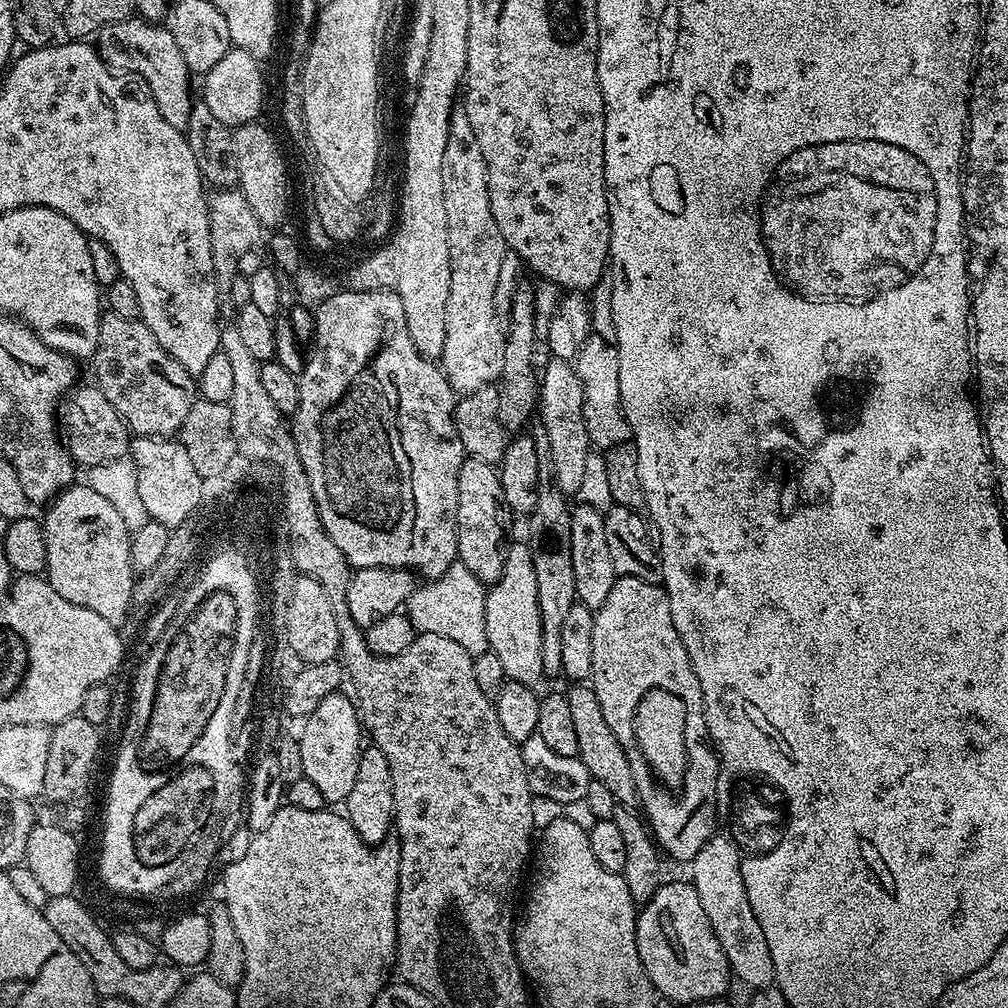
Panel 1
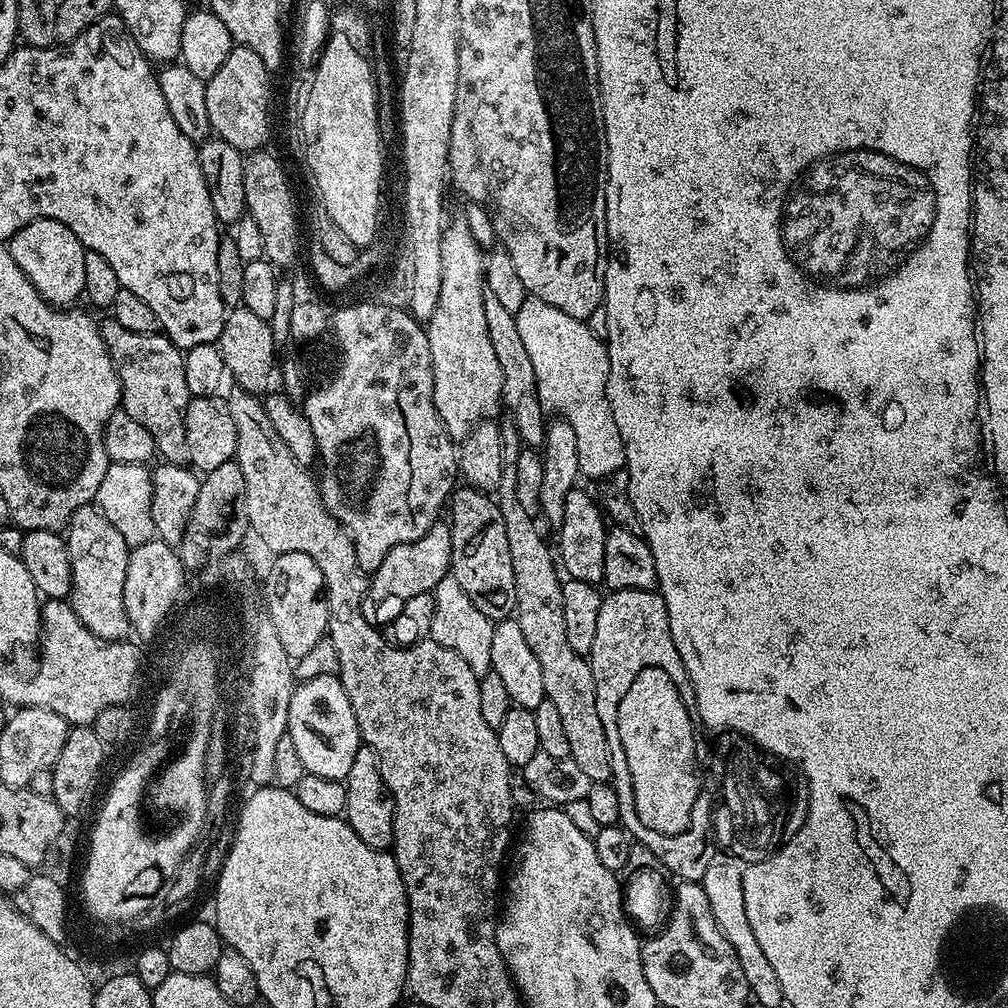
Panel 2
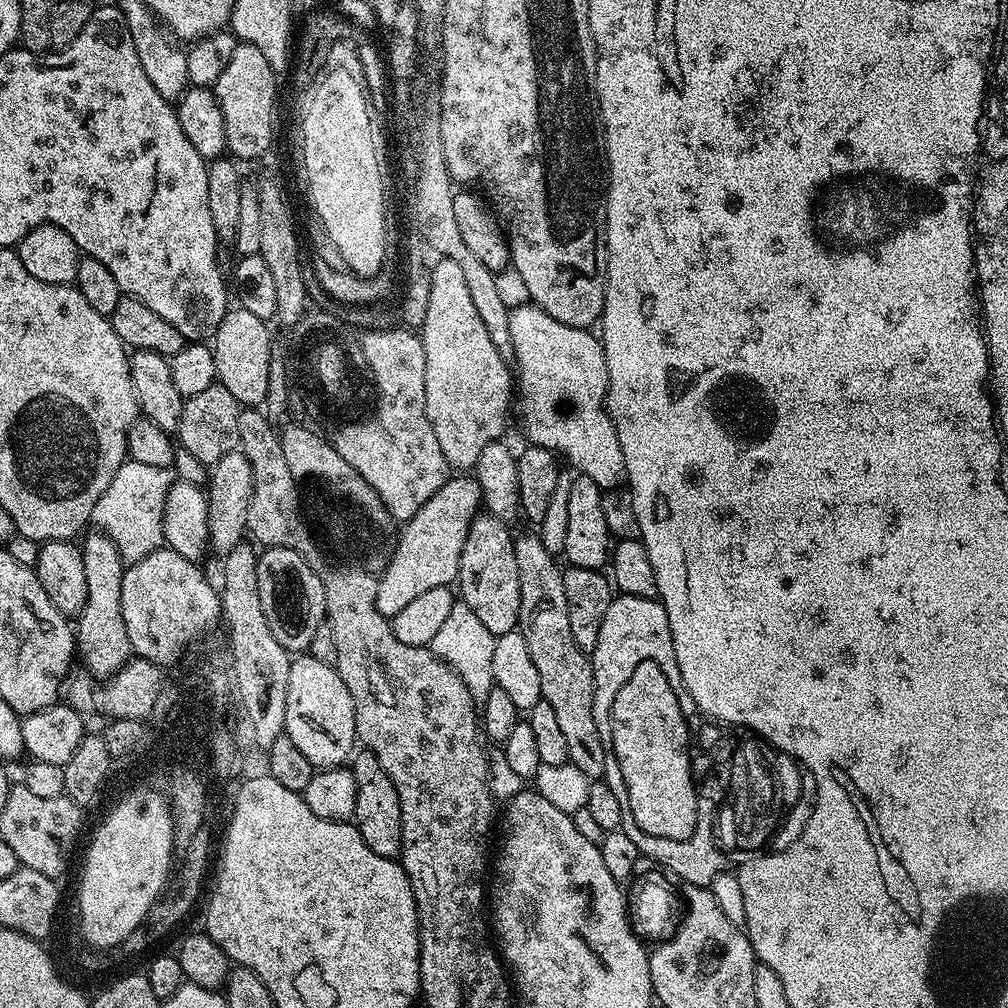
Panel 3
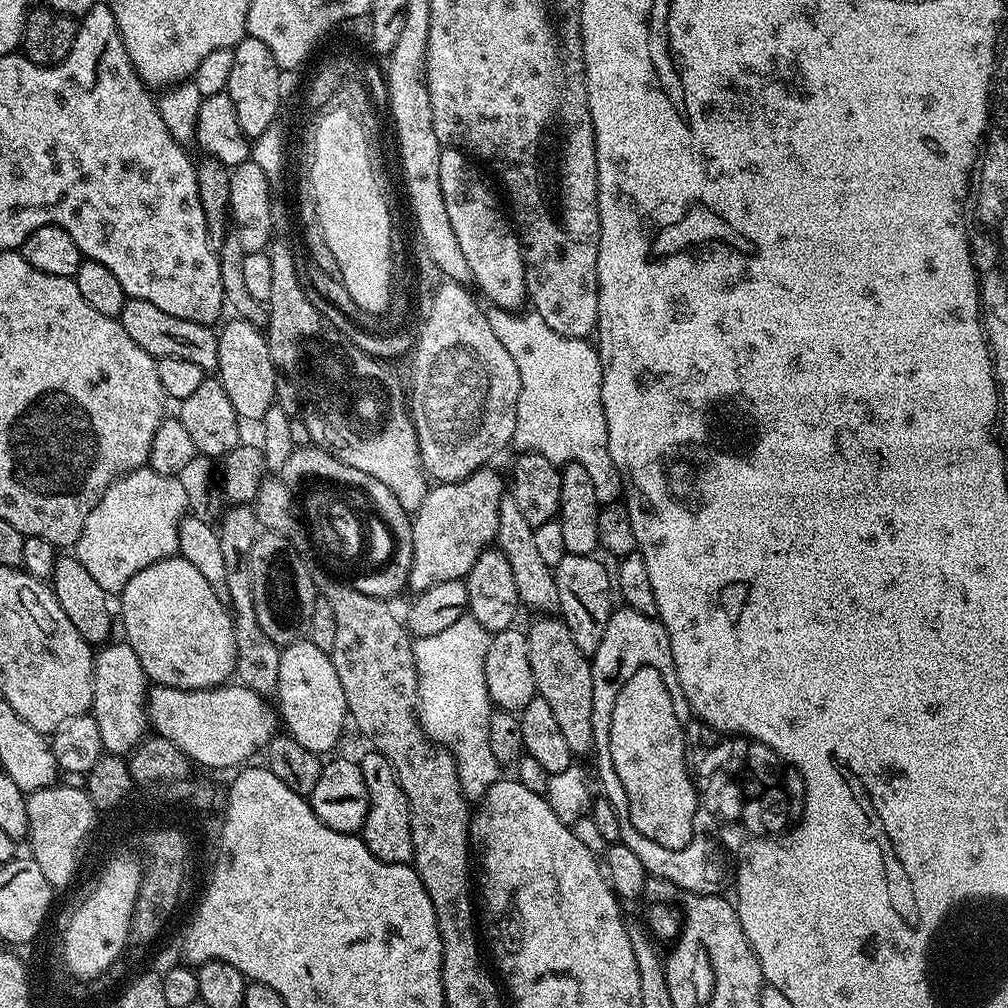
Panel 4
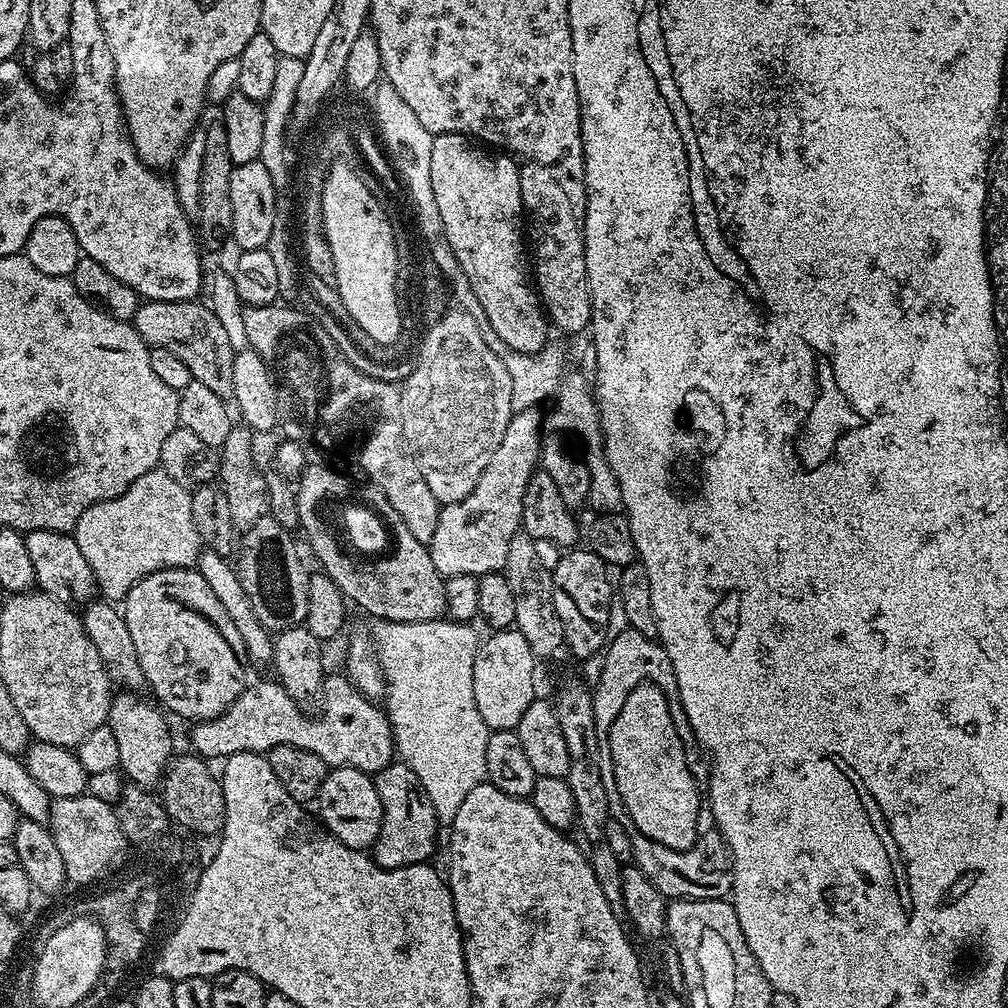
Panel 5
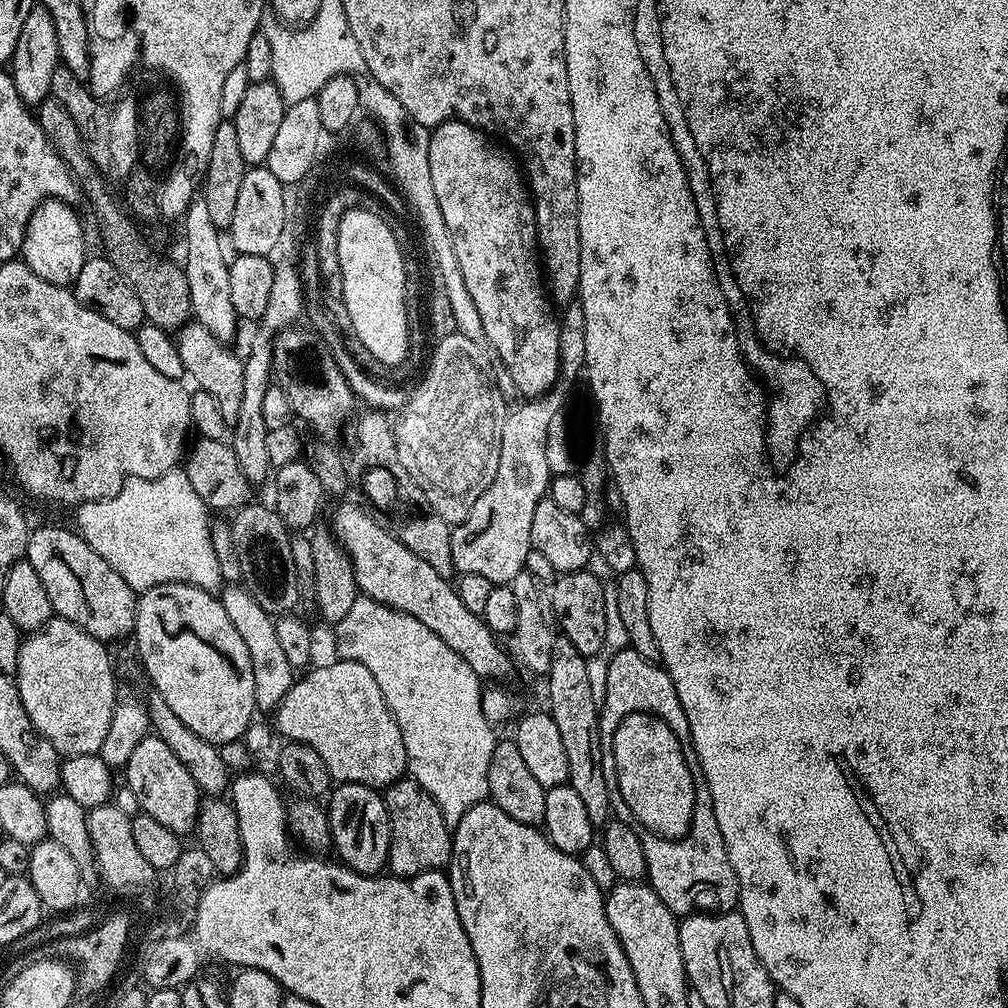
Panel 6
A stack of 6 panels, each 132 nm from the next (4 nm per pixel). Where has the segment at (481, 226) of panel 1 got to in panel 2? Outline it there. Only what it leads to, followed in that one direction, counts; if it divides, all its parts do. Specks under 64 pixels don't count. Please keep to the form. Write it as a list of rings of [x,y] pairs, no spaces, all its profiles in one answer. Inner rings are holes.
[[[456,218],[456,220],[449,219],[444,226],[444,233],[442,234],[442,242],[440,243],[442,246],[442,291],[438,294],[438,306],[434,309],[434,314],[429,320],[426,322],[426,331],[428,334],[428,341],[430,342],[430,354],[432,355],[432,373],[434,374],[434,406],[438,410],[438,414],[442,418],[442,422],[444,423],[444,429],[448,431],[448,435],[452,437],[453,441],[459,442],[461,440],[465,440],[470,434],[470,430],[474,430],[474,426],[476,424],[481,424],[483,420],[493,419],[497,414],[496,411],[501,411],[502,408],[502,397],[504,395],[504,391],[502,390],[502,366],[498,366],[498,357],[494,355],[494,345],[490,342],[490,330],[486,330],[486,310],[484,309],[484,293],[486,291],[486,285],[484,285],[484,252],[485,249],[476,241],[474,238],[474,234],[470,234],[470,226],[466,223],[462,218]]]

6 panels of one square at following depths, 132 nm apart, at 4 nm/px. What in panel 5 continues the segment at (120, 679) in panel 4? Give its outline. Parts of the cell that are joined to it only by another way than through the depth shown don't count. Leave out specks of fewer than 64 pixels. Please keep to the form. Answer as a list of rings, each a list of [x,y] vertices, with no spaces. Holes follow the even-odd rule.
[[[117,691],[112,697],[106,727],[114,730],[114,739],[118,741],[119,771],[125,772],[129,776],[127,779],[139,788],[151,789],[161,783],[164,769],[173,759],[174,751],[172,732],[164,721],[165,713],[151,699],[143,700],[142,697],[140,692]]]

